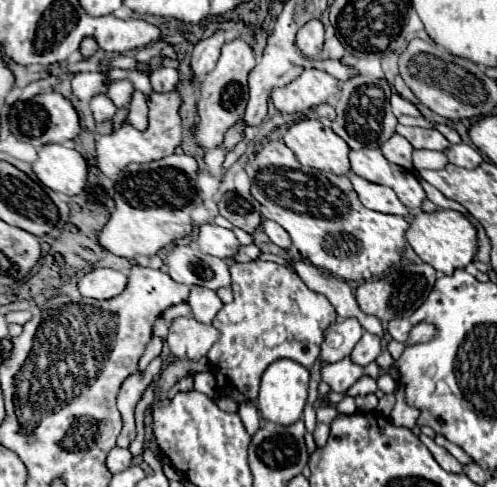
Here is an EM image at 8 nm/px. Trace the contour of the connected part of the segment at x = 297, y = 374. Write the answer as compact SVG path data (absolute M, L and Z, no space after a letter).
M278 359L274 361L262 375L260 395L258 395L258 409L266 421L276 425L292 425L302 417L306 399L308 399L308 383L310 371L292 359Z

